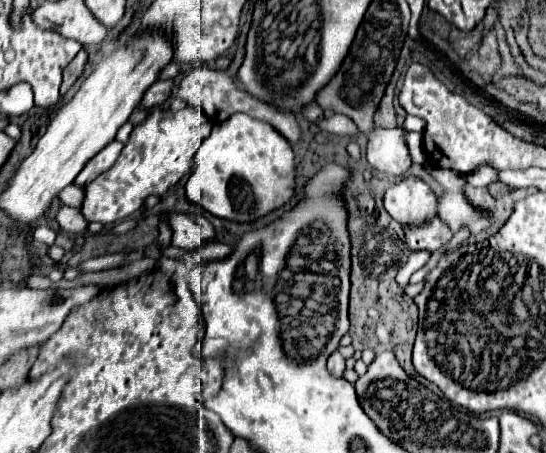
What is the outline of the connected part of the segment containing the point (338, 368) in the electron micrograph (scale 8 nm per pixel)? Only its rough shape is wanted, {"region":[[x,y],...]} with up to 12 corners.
{"region":[[338,350],[328,358],[328,372],[344,376],[344,358]]}

